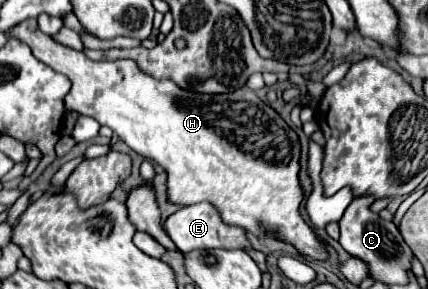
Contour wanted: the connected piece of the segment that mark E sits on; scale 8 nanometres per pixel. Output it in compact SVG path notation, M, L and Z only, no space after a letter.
M206 201L198 203L198 205L182 207L174 215L170 215L168 221L166 221L166 231L168 231L170 239L174 241L174 245L182 253L188 253L188 251L194 251L194 249L242 249L242 251L252 251L252 245L246 237L246 231L242 227L226 225L220 219L218 211Z

